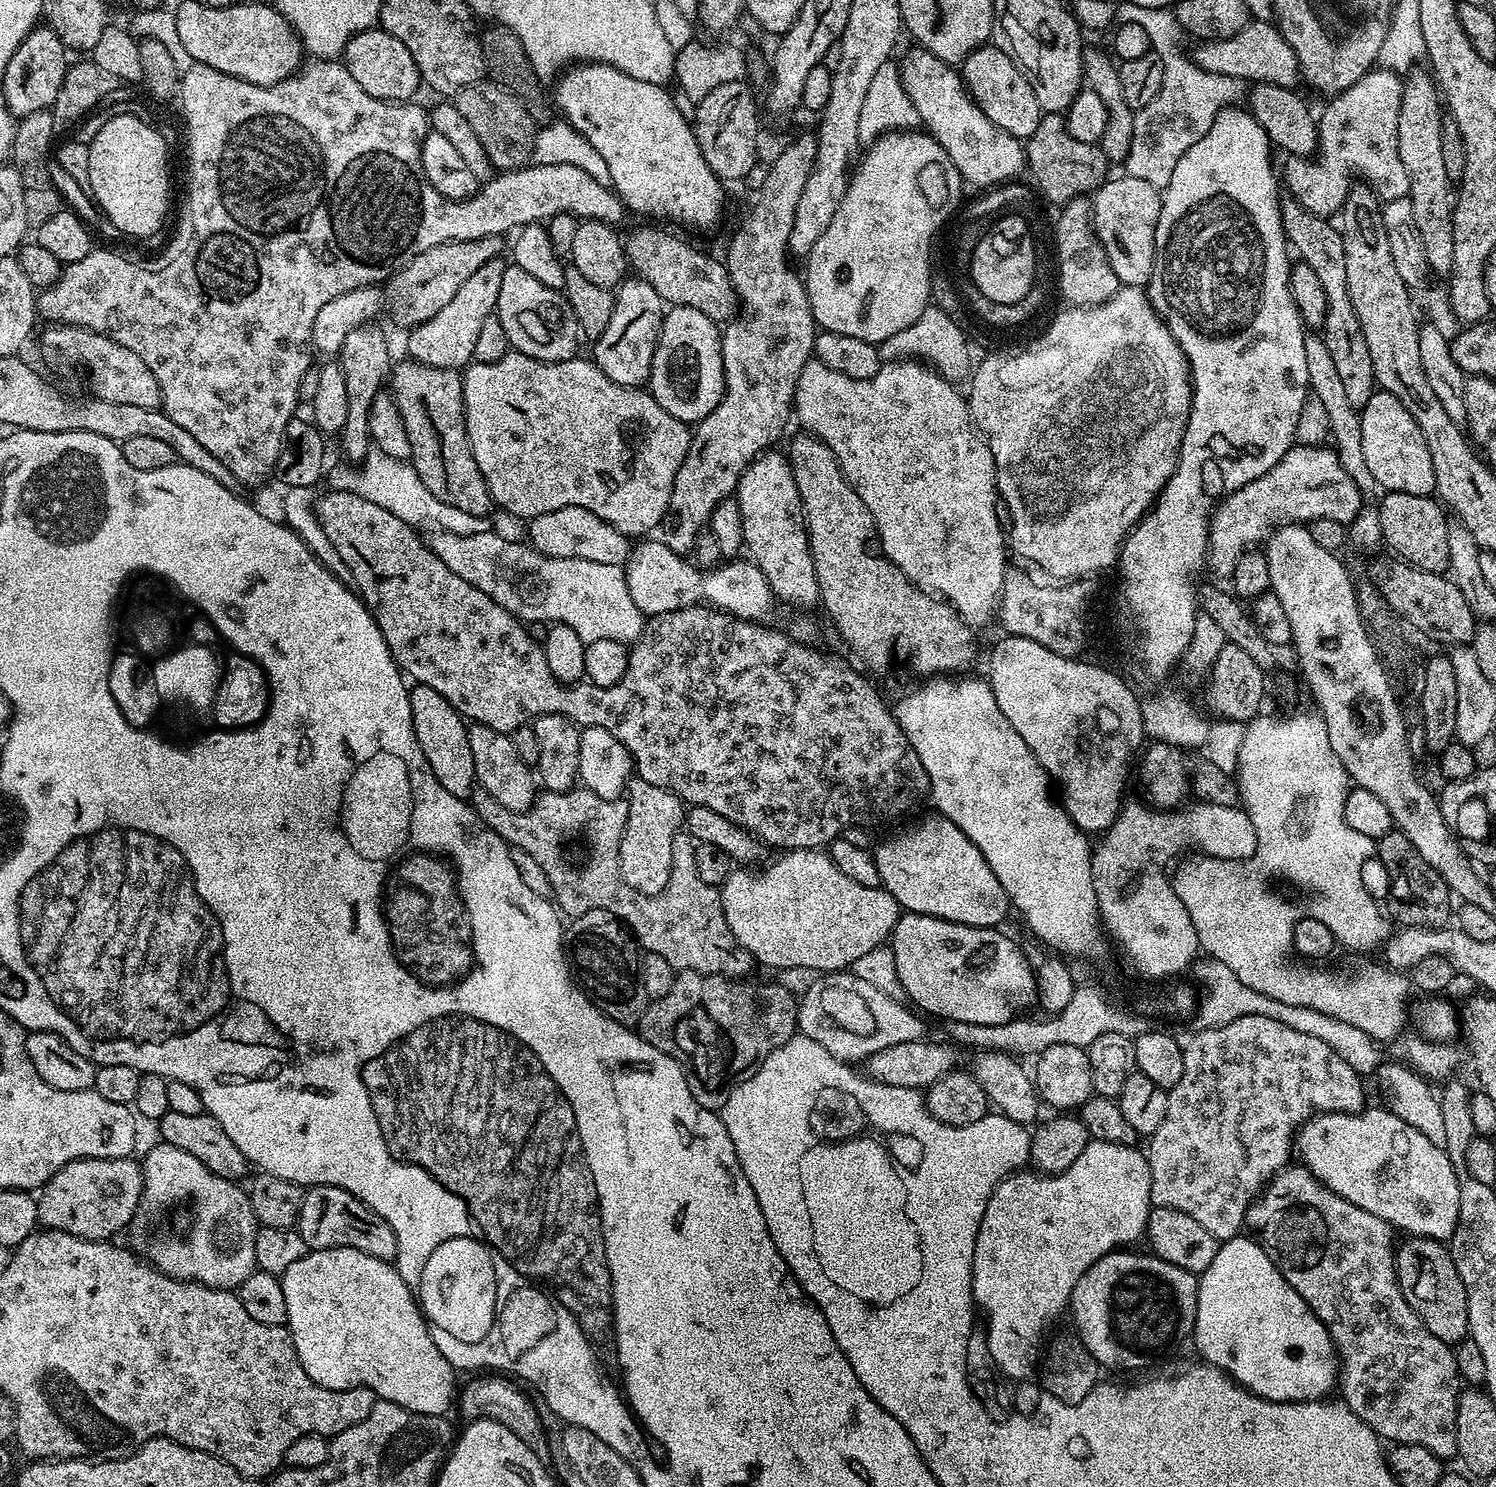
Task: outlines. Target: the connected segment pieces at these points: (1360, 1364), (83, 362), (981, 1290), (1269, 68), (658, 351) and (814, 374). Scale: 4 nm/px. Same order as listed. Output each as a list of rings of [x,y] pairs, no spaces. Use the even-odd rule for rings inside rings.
[[[1289,1166],[1284,1171],[1277,1172],[1268,1181],[1262,1195],[1253,1200],[1249,1206],[1244,1222],[1251,1239],[1255,1240],[1258,1246],[1262,1246],[1262,1250],[1266,1250],[1270,1262],[1274,1262],[1274,1266],[1278,1266],[1282,1278],[1286,1278],[1286,1282],[1290,1282],[1290,1286],[1294,1286],[1294,1290],[1298,1290],[1298,1294],[1304,1299],[1306,1306],[1310,1306],[1312,1313],[1326,1326],[1338,1357],[1338,1392],[1344,1395],[1341,1397],[1349,1410],[1358,1418],[1362,1418],[1362,1422],[1366,1426],[1374,1429],[1381,1441],[1426,1446],[1426,1450],[1430,1450],[1441,1460],[1451,1461],[1450,1458],[1453,1459],[1456,1456],[1456,1407],[1462,1391],[1460,1371],[1456,1365],[1456,1353],[1449,1345],[1434,1338],[1434,1334],[1430,1334],[1430,1330],[1426,1330],[1422,1318],[1418,1318],[1418,1314],[1414,1310],[1410,1310],[1410,1302],[1406,1302],[1396,1277],[1398,1240],[1392,1237],[1394,1235],[1392,1225],[1387,1224],[1382,1218],[1378,1218],[1378,1214],[1370,1214],[1370,1210],[1362,1210],[1362,1206],[1354,1206],[1354,1202],[1346,1202],[1346,1198],[1334,1194],[1334,1190],[1330,1190],[1319,1180],[1313,1178],[1312,1173],[1303,1166]]]
[[[71,324],[45,328],[48,329],[40,336],[40,352],[44,355],[45,362],[52,364],[57,360],[72,368],[85,368],[93,397],[133,406],[161,407],[158,378],[150,374],[146,362],[142,362],[142,358],[138,358],[134,350],[126,350],[126,346],[114,342],[103,332],[92,332],[88,328],[73,328]]]
[[[1092,1140],[1078,1154],[1074,1166],[1070,1166],[1064,1172],[1052,1175],[1037,1174],[1035,1171],[1017,1170],[1007,1176],[1004,1181],[990,1194],[990,1202],[986,1202],[986,1214],[982,1214],[982,1226],[978,1226],[978,1238],[974,1242],[974,1266],[972,1267],[972,1298],[977,1309],[984,1311],[984,1316],[988,1319],[986,1335],[990,1346],[990,1356],[994,1358],[996,1367],[1001,1374],[1009,1381],[1019,1382],[1027,1380],[1037,1371],[1038,1361],[1042,1356],[1042,1345],[1045,1343],[1044,1331],[1056,1320],[1056,1315],[1060,1311],[1069,1307],[1074,1286],[1078,1286],[1078,1278],[1094,1266],[1103,1256],[1123,1249],[1125,1246],[1132,1246],[1136,1239],[1145,1235],[1148,1227],[1148,1213],[1152,1211],[1152,1199],[1150,1198],[1150,1166],[1148,1165],[1147,1155],[1143,1151],[1139,1152],[1139,1147],[1131,1144],[1115,1144],[1114,1142],[1102,1142]]]
[[[1253,19],[1238,34],[1221,40],[1205,40],[1195,45],[1195,64],[1210,74],[1229,75],[1258,84],[1277,84],[1283,88],[1296,88],[1301,79],[1300,60],[1288,47],[1275,23]]]
[[[669,307],[660,323],[660,337],[654,350],[650,377],[653,398],[674,418],[695,425],[724,397],[724,367],[720,349],[721,329],[699,310]]]
[[[813,358],[796,376],[796,393],[792,402],[795,419],[797,421],[800,419],[800,424],[804,427],[801,429],[805,433],[816,436],[822,442],[826,442],[826,446],[830,446],[840,467],[840,473],[848,479],[848,485],[858,494],[858,498],[864,503],[866,510],[870,510],[872,520],[876,524],[875,535],[878,537],[878,544],[880,540],[879,551],[888,557],[891,564],[898,566],[898,570],[902,570],[902,574],[906,574],[909,582],[924,592],[930,592],[933,596],[939,596],[941,600],[945,600],[967,624],[979,626],[979,624],[986,623],[991,616],[993,619],[998,612],[1000,593],[1004,591],[1006,575],[1006,567],[1004,568],[1006,532],[998,522],[996,514],[998,493],[996,491],[994,458],[973,425],[967,399],[956,388],[959,387],[953,381],[945,380],[939,372],[912,358],[884,362],[878,370],[878,374],[874,374],[874,378],[869,380],[846,378],[846,374]]]

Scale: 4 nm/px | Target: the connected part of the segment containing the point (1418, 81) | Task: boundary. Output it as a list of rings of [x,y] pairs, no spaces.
[[[1412,70],[1403,77],[1404,89],[1400,92],[1400,108],[1398,118],[1398,152],[1402,154],[1402,166],[1406,166],[1410,186],[1407,198],[1414,206],[1414,226],[1418,226],[1418,238],[1422,238],[1422,250],[1426,250],[1426,262],[1432,267],[1437,277],[1447,277],[1454,266],[1454,210],[1455,199],[1448,200],[1448,191],[1453,191],[1453,181],[1446,174],[1446,166],[1442,166],[1442,126],[1445,117],[1442,115],[1442,96],[1438,85],[1427,71]]]

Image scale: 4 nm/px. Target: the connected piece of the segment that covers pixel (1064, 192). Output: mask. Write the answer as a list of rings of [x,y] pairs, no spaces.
[[[1059,112],[1043,113],[1038,130],[1026,137],[1026,168],[1032,171],[1041,194],[1055,206],[1063,206],[1081,194],[1095,193],[1110,176],[1108,159],[1099,144],[1078,142],[1069,134],[1065,117]]]

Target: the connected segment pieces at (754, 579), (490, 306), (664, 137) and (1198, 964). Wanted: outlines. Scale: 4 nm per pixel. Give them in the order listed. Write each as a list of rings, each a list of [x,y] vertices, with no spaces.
[[[644,538],[631,549],[623,565],[626,586],[630,586],[630,598],[645,617],[655,618],[670,610],[689,608],[707,602],[711,607],[726,610],[743,620],[764,622],[769,618],[778,599],[770,590],[762,570],[748,558],[732,558],[711,570],[701,570],[691,559],[670,550],[658,538]]]
[[[497,258],[486,262],[486,266],[481,266],[476,273],[470,274],[470,278],[462,282],[458,294],[454,294],[454,298],[450,298],[450,302],[442,306],[438,314],[434,314],[434,318],[407,333],[407,355],[411,359],[426,366],[453,370],[463,370],[473,363],[474,345],[478,343],[482,322],[486,322],[486,318],[495,313],[498,290],[502,290],[502,278],[506,267],[505,261],[502,261],[503,259]]]
[[[582,64],[569,67],[556,82],[554,104],[559,115],[601,154],[602,162],[610,168],[611,187],[624,201],[625,209],[633,208],[644,216],[669,216],[688,228],[712,228],[719,222],[724,212],[725,185],[706,166],[690,120],[679,112],[667,87]]]
[[[1211,958],[1197,959],[1194,964],[1195,972],[1196,980],[1200,983],[1198,1003],[1194,1008],[1197,1029],[1226,1026],[1234,1022],[1234,1018],[1262,1014],[1262,1018],[1274,1018],[1274,1022],[1282,1022],[1290,1026],[1290,1030],[1298,1030],[1301,1034],[1310,1034],[1313,1038],[1326,1042],[1326,1046],[1330,1046],[1330,1050],[1334,1050],[1334,1054],[1338,1054],[1338,1058],[1346,1061],[1355,1072],[1372,1074],[1382,1063],[1381,1045],[1372,1040],[1364,1030],[1358,1030],[1358,1026],[1350,1026],[1348,1022],[1330,1018],[1330,1014],[1322,1014],[1318,1010],[1306,1010],[1306,1006],[1290,1006],[1287,1002],[1266,998],[1266,994],[1258,994],[1258,990],[1250,990],[1250,986],[1238,982],[1238,977],[1234,970],[1230,970],[1230,966]]]

